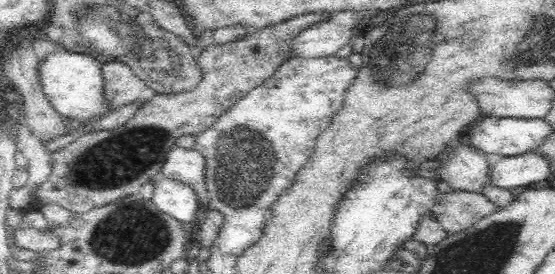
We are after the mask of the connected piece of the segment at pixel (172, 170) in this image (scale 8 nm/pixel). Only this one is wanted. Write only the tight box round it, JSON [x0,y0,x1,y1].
[160,145,207,212]

